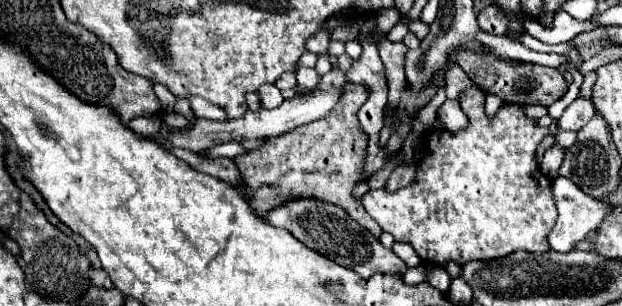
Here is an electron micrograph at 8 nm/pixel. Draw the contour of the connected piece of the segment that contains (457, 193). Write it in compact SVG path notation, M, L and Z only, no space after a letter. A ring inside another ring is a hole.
M471 85L459 97L461 109L467 115L467 127L459 131L433 129L425 135L425 155L417 165L415 181L407 187L387 193L387 191L367 191L361 197L365 211L379 223L379 227L395 237L395 241L409 243L417 255L435 265L445 265L449 259L463 265L467 261L491 261L527 249L533 253L545 253L549 249L547 235L555 225L557 209L553 201L553 179L543 175L537 163L537 145L549 127L537 125L537 119L525 115L521 105L503 103L499 111L489 117L485 113L485 93Z

